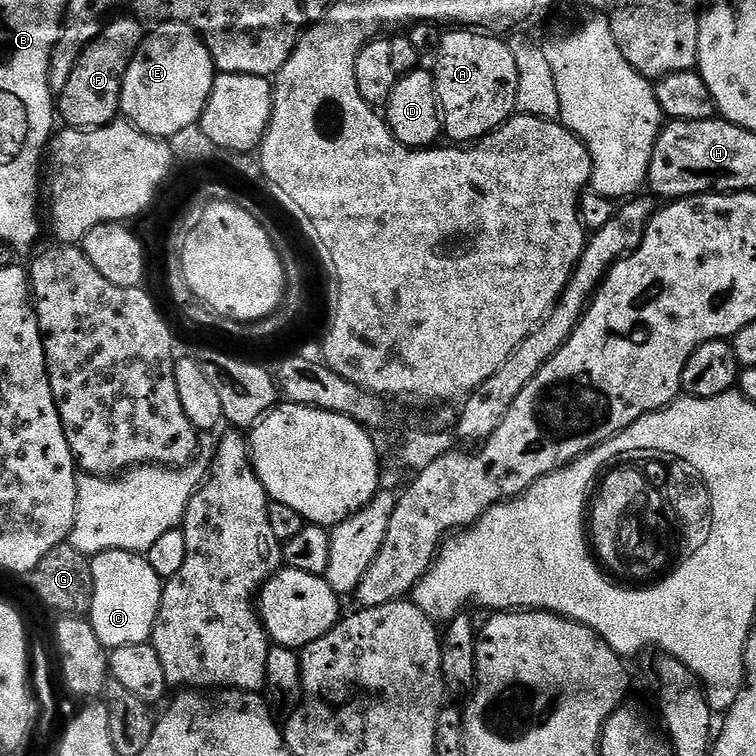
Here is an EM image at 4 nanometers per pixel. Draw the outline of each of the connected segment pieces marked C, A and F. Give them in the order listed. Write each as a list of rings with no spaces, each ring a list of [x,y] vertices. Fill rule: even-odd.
[[[122,550],[100,552],[91,557],[92,562],[92,611],[90,623],[94,634],[98,634],[98,642],[111,650],[118,646],[134,646],[147,644],[152,639],[152,631],[160,613],[160,603],[164,586],[158,574],[154,574],[154,566],[143,555]]]
[[[448,30],[441,35],[440,51],[434,57],[436,78],[436,97],[440,103],[442,132],[449,136],[456,146],[468,146],[501,128],[516,112],[518,94],[518,66],[514,66],[514,54],[507,43],[499,40],[499,35],[484,30]]]
[[[120,14],[112,19],[101,27],[100,35],[84,47],[74,70],[70,70],[70,78],[66,78],[66,86],[58,94],[58,116],[67,127],[85,130],[104,128],[121,115],[120,99],[126,70],[136,57],[146,28],[132,14]]]

